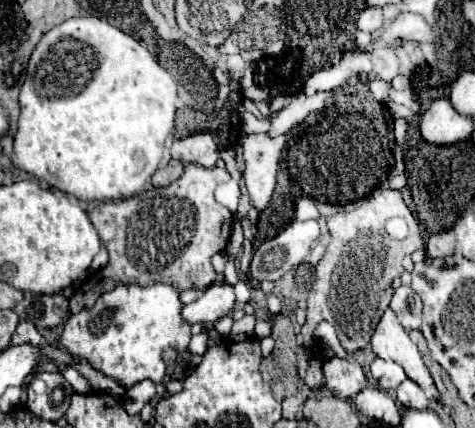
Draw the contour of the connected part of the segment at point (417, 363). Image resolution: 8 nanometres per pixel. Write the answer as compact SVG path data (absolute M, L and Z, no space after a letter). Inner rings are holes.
M391 308L385 310L381 316L381 322L377 324L373 336L371 336L371 348L373 352L383 360L393 360L405 368L405 374L417 382L423 390L433 386L433 378L423 364L423 358L417 350L417 344L411 342L403 326L399 324L395 312Z

